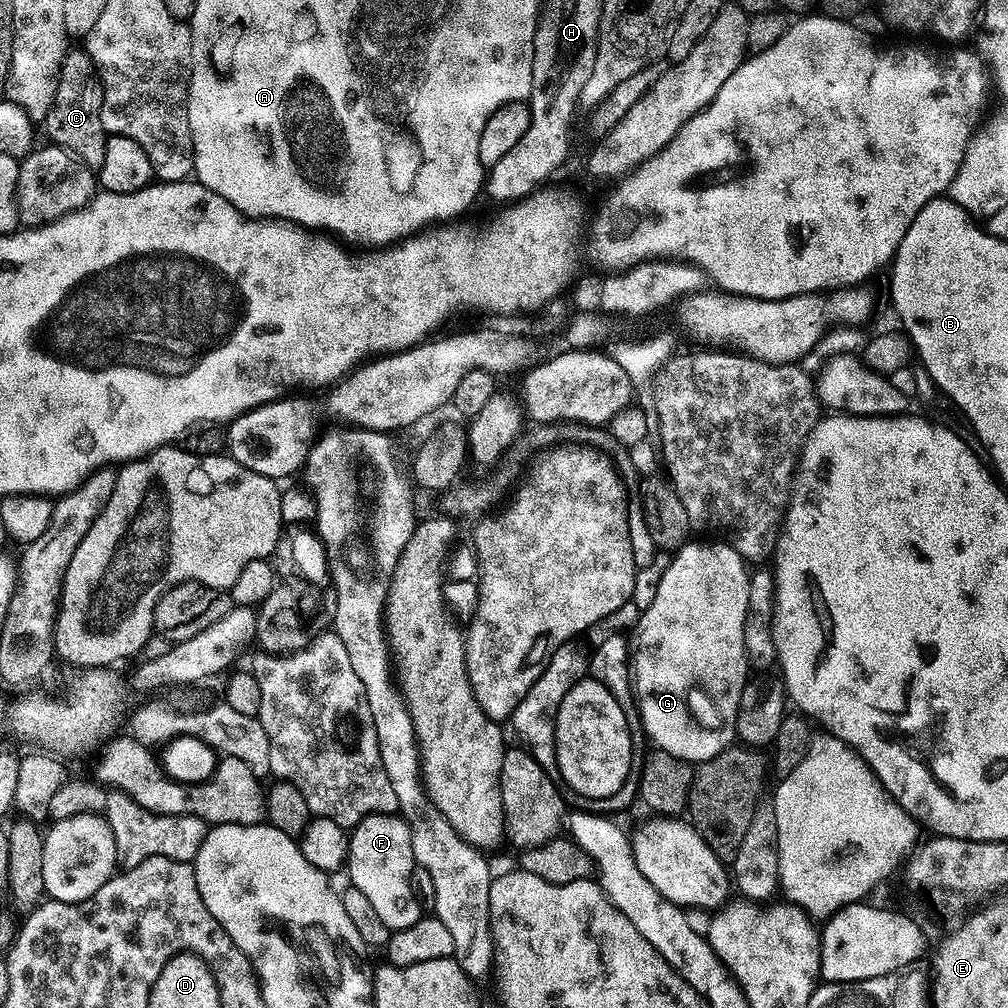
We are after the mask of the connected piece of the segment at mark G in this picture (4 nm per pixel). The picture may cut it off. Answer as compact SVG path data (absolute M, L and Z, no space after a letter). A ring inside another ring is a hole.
M689 542L682 545L671 557L668 569L660 576L660 581L656 584L656 593L652 596L652 601L643 605L640 621L637 622L634 635L634 655L630 664L634 669L634 695L640 709L640 720L644 723L644 734L649 741L652 740L657 749L666 754L674 754L674 758L682 758L689 762L703 762L714 758L723 748L729 748L737 739L736 719L740 709L740 699L742 690L750 679L750 669L747 658L743 652L742 632L743 623L746 621L747 590L750 575L749 565L744 559L732 549L731 546L723 542L708 542L712 544L695 544Z

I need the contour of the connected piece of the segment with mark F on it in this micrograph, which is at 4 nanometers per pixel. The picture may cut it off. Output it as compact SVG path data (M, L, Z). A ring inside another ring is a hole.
M376 812L362 818L356 827L351 829L348 837L348 862L346 873L351 887L362 890L374 906L378 918L386 922L389 930L414 926L422 919L422 909L414 890L410 886L410 874L416 869L414 846L410 826L403 816L391 812Z

